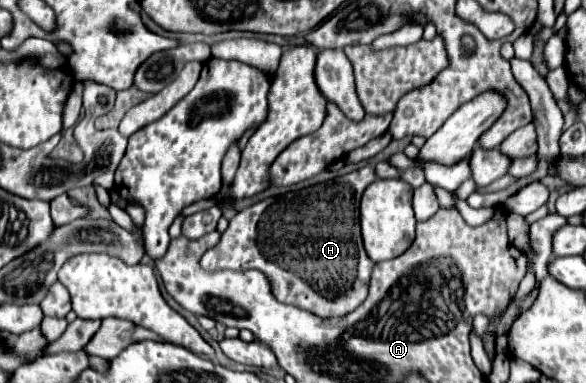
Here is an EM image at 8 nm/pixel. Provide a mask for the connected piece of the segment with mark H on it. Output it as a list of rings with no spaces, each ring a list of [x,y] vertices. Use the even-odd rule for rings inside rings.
[[[362,167],[338,179],[318,183],[308,189],[300,189],[298,193],[286,193],[280,197],[268,197],[258,201],[242,211],[238,211],[228,229],[222,233],[220,241],[202,255],[200,265],[208,271],[218,269],[258,269],[271,282],[275,297],[288,305],[302,307],[322,319],[340,317],[354,311],[368,295],[368,281],[374,263],[366,255],[360,239],[360,197],[364,189],[376,179],[372,167]]]

